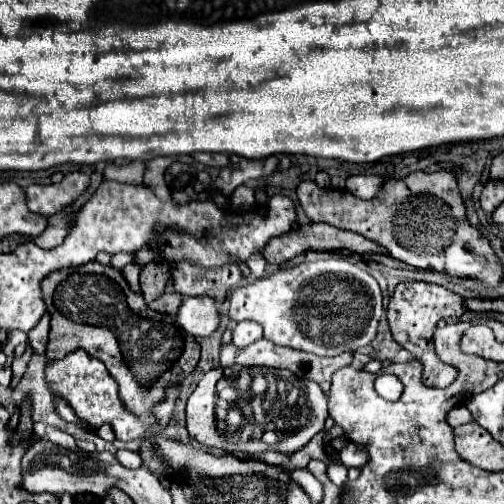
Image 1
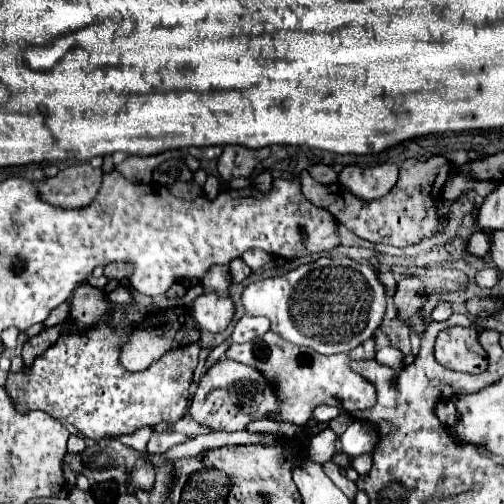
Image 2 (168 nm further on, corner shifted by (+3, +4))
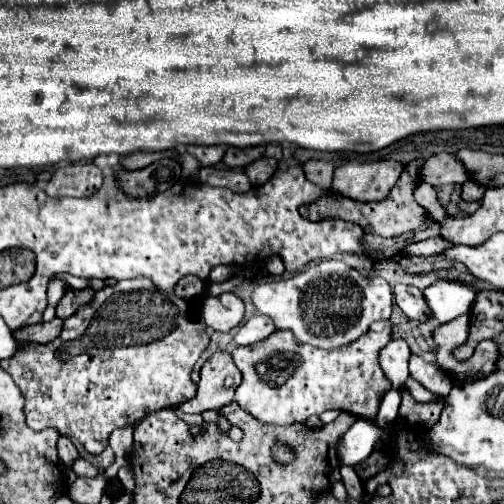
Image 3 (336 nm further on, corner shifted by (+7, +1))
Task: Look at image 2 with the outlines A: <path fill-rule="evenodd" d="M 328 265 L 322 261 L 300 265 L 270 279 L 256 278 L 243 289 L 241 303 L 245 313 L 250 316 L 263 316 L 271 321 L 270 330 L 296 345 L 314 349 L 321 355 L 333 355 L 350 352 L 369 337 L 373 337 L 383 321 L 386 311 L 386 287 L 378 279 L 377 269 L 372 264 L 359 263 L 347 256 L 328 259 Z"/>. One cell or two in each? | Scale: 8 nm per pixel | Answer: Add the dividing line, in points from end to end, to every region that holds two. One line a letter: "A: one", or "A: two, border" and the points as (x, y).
A: one

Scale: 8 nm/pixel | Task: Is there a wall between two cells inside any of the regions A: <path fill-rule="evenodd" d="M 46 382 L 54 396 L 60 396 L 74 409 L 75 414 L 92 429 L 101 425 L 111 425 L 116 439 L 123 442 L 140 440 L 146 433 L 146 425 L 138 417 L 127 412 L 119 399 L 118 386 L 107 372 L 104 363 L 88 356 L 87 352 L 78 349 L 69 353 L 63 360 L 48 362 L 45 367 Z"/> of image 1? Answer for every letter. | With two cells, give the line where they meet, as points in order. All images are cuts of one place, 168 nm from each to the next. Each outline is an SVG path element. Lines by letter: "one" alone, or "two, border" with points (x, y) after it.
A: one

